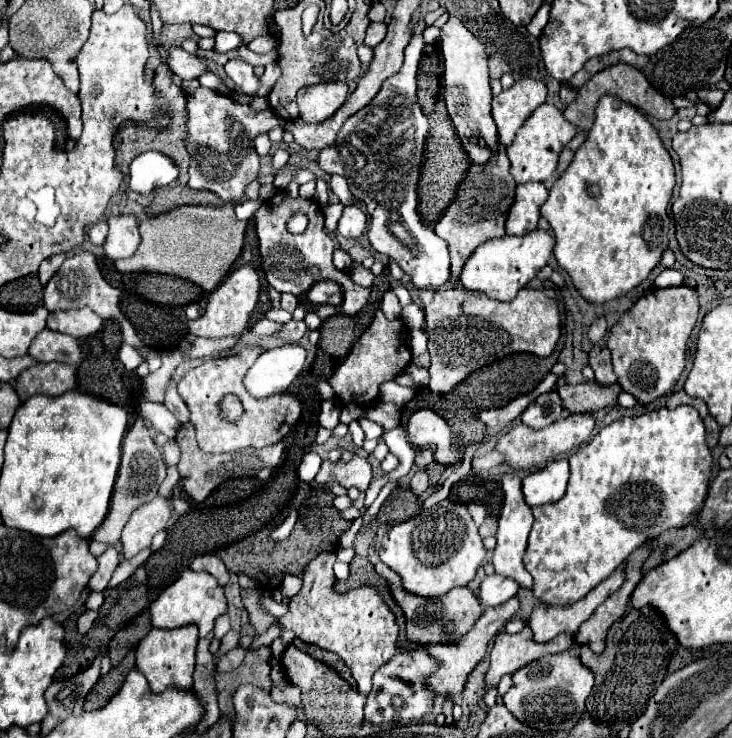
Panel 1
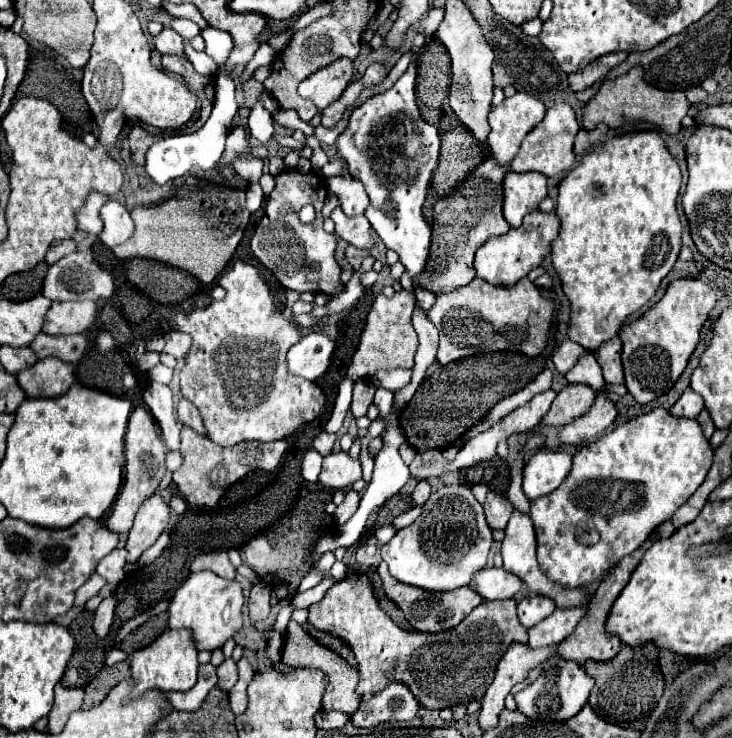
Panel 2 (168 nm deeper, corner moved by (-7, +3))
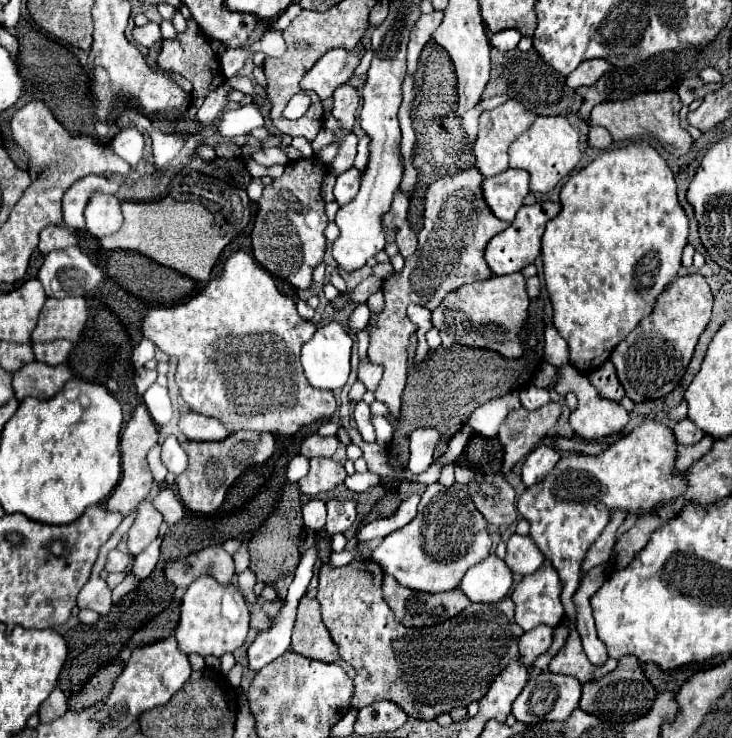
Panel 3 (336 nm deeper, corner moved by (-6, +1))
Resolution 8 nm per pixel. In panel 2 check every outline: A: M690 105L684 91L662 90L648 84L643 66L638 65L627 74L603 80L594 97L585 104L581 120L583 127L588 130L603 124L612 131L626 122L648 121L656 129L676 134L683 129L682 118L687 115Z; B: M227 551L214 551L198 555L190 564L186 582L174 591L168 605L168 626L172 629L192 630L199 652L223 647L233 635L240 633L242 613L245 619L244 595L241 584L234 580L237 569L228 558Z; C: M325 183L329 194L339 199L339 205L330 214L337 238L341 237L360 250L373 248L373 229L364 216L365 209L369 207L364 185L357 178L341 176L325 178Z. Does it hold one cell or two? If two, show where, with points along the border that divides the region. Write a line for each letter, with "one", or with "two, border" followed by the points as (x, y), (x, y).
A: one
B: two, border (190, 571), (211, 570), (219, 576), (233, 580)
C: two, border (340, 203), (341, 210), (347, 216), (363, 216)

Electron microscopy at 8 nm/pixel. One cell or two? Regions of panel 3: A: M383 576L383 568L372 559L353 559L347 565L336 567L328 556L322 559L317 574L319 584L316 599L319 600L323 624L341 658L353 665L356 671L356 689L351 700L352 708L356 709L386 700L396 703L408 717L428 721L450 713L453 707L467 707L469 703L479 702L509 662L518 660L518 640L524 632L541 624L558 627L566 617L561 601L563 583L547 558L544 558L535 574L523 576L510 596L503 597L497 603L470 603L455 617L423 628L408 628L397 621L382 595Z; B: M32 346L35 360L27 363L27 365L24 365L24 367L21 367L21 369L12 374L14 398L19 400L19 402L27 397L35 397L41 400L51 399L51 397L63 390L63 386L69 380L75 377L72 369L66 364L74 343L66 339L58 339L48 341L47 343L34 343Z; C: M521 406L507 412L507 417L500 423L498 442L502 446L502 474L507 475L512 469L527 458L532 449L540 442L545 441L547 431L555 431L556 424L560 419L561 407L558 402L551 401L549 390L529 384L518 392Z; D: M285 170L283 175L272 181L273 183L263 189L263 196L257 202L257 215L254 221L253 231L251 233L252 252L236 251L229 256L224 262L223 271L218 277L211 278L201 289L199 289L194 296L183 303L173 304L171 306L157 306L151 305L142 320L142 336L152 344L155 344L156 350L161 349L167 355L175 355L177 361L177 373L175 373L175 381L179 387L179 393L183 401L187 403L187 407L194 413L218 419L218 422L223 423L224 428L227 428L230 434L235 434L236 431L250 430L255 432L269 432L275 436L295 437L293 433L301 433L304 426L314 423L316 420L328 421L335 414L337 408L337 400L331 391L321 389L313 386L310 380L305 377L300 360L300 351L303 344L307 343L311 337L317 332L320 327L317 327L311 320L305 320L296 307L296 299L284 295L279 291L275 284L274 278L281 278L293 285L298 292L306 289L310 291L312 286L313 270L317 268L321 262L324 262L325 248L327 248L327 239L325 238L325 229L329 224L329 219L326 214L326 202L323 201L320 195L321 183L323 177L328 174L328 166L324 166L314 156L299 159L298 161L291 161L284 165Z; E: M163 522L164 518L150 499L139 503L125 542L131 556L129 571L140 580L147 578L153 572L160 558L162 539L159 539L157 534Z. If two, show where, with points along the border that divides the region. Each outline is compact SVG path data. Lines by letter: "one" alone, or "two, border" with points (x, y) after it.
A: two, border (510, 596), (509, 598), (515, 607), (514, 619), (524, 631)
B: two, border (35, 360), (51, 365), (65, 362)
C: two, border (550, 401), (530, 410), (521, 406)
D: two, border (251, 253), (262, 265), (274, 277)
E: two, border (157, 538), (144, 549), (131, 557)

